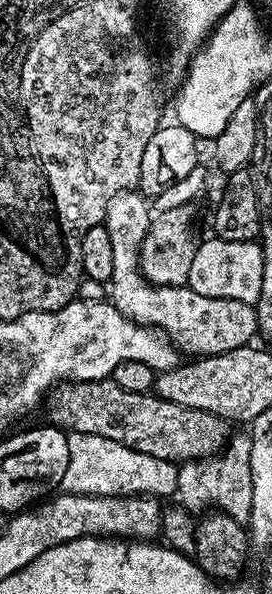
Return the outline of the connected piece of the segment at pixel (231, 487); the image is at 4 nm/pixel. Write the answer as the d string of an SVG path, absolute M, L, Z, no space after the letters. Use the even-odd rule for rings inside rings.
M233 434L225 443L223 451L212 455L209 459L192 459L188 463L179 464L178 485L176 495L185 510L191 513L204 513L209 509L226 512L239 523L247 524L252 516L252 470L250 469L251 434Z

